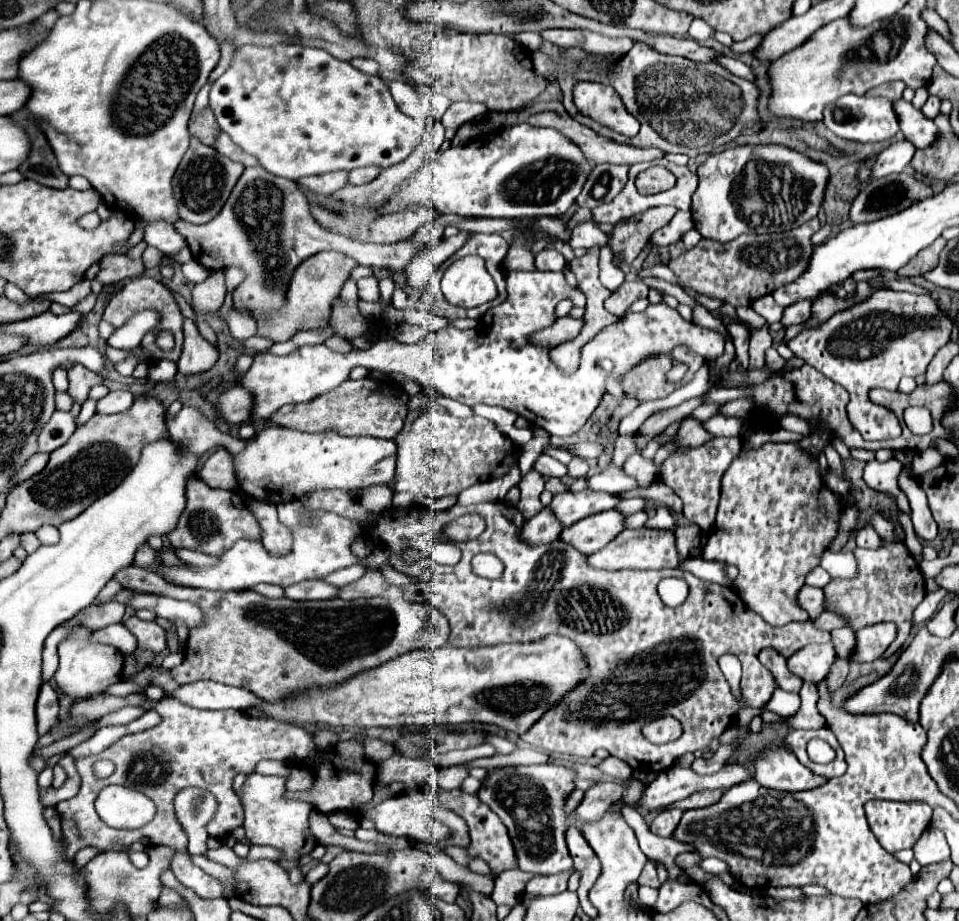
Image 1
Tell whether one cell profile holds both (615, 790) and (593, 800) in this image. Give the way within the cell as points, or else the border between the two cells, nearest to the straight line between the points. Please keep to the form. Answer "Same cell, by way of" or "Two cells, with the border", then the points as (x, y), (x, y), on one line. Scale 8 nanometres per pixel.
Same cell, by way of (593, 799)

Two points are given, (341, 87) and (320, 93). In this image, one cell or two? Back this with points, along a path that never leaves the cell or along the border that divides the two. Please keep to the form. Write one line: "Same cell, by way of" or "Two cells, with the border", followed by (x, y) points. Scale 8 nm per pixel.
Same cell, by way of (331, 85)

